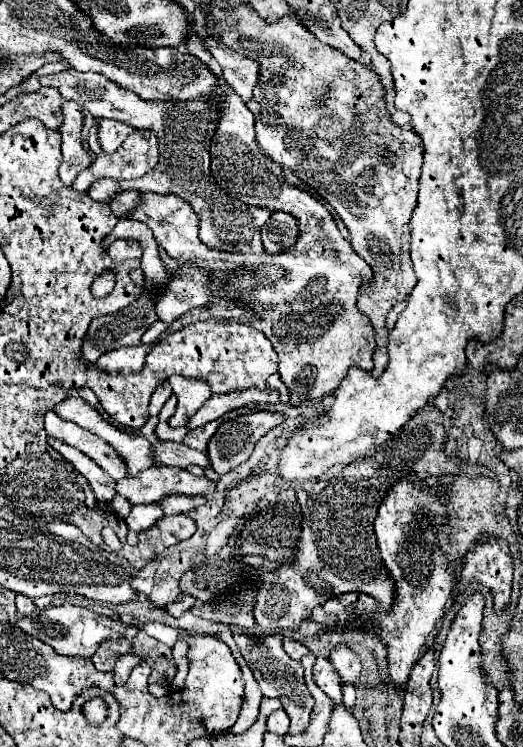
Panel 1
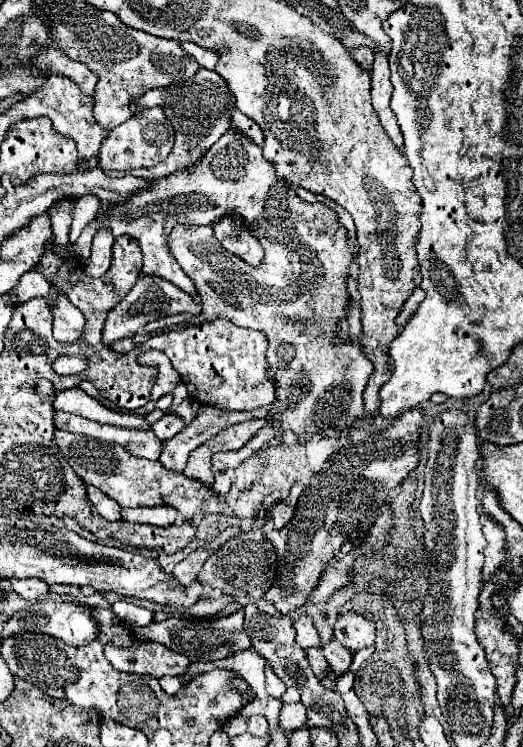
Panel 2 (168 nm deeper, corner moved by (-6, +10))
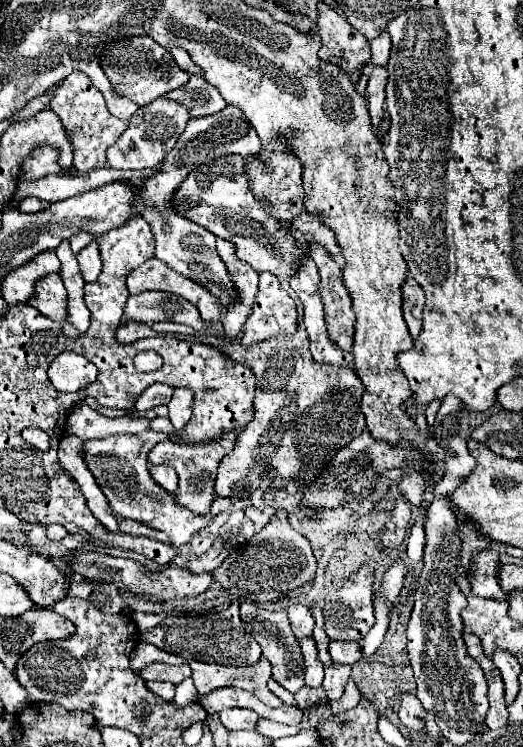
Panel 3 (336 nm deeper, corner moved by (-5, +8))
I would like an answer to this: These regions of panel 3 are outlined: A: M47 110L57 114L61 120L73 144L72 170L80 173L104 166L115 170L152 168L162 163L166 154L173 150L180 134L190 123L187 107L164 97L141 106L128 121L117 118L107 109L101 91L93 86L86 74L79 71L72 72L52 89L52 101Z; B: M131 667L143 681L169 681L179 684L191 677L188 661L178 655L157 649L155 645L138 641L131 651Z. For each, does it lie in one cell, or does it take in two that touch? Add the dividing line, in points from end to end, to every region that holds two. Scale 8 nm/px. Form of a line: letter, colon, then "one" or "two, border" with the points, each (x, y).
A: two, border (128, 121), (120, 136), (105, 151), (106, 165)
B: two, border (187, 663), (176, 664), (153, 661), (144, 665), (137, 672)

